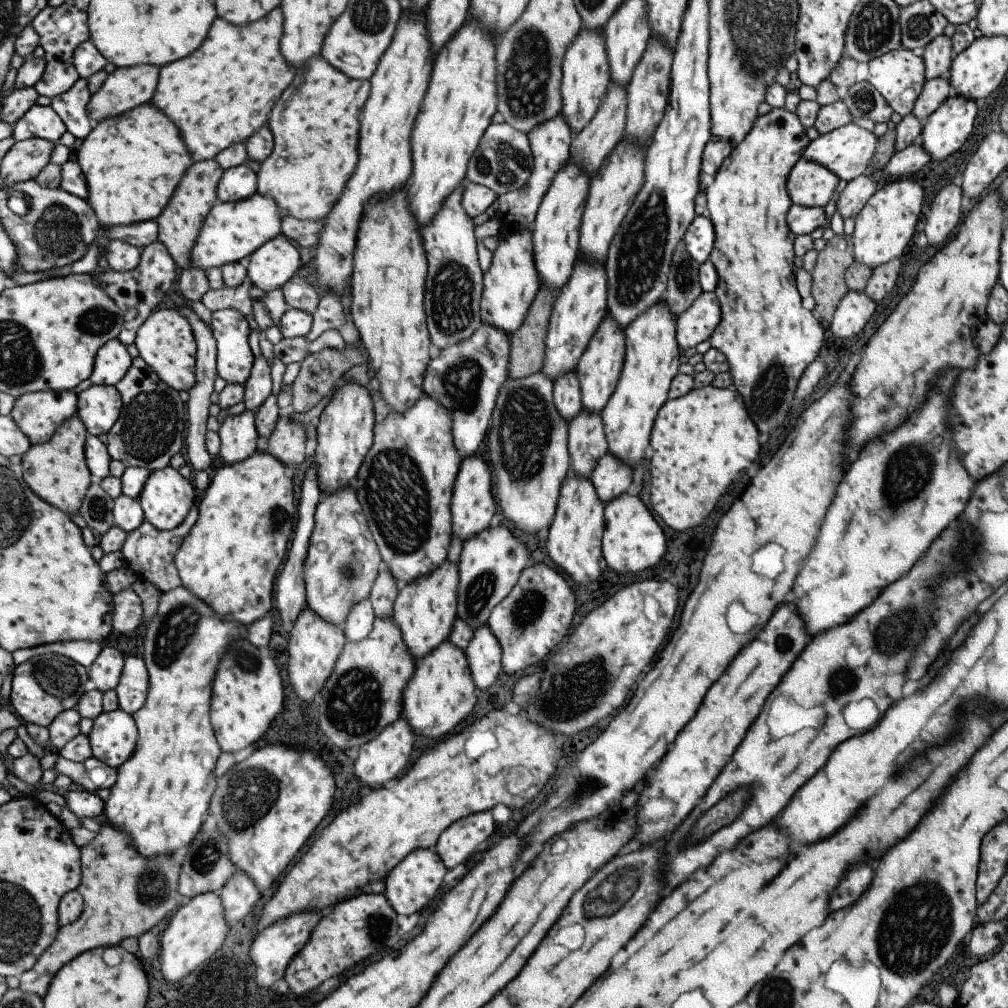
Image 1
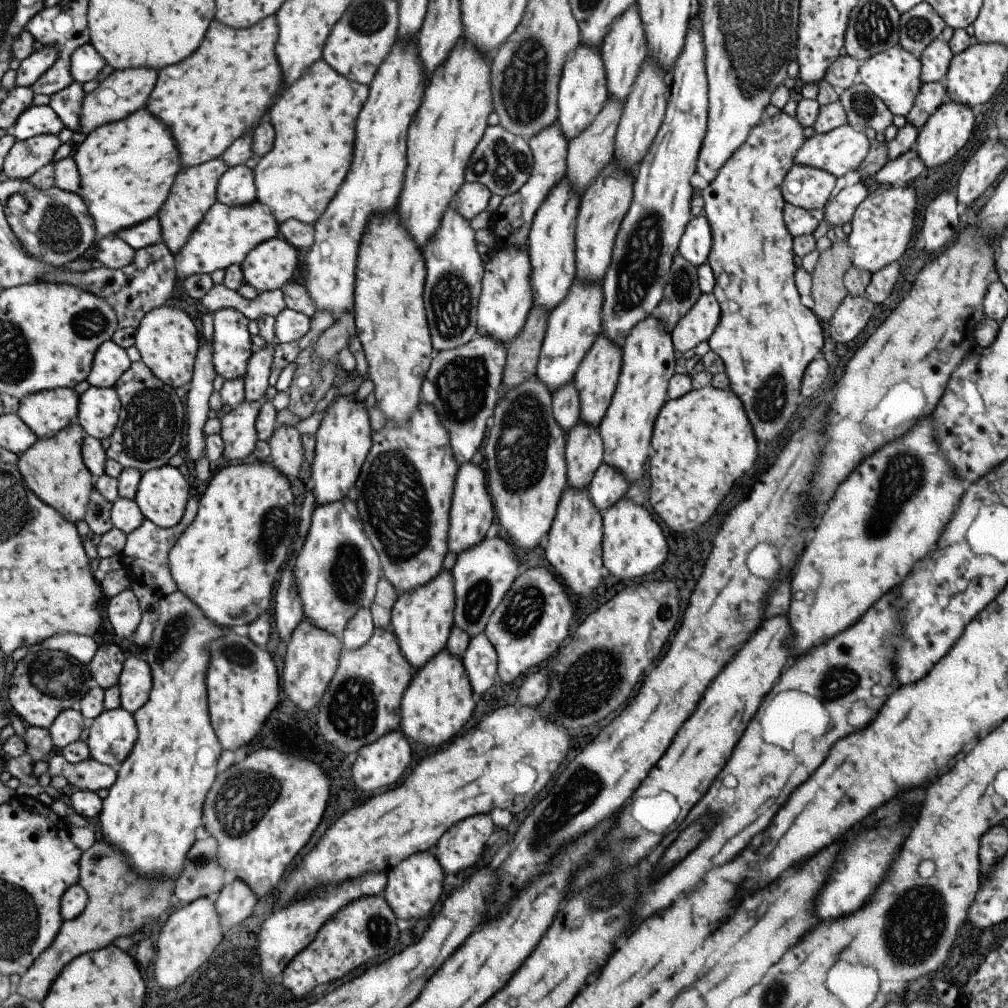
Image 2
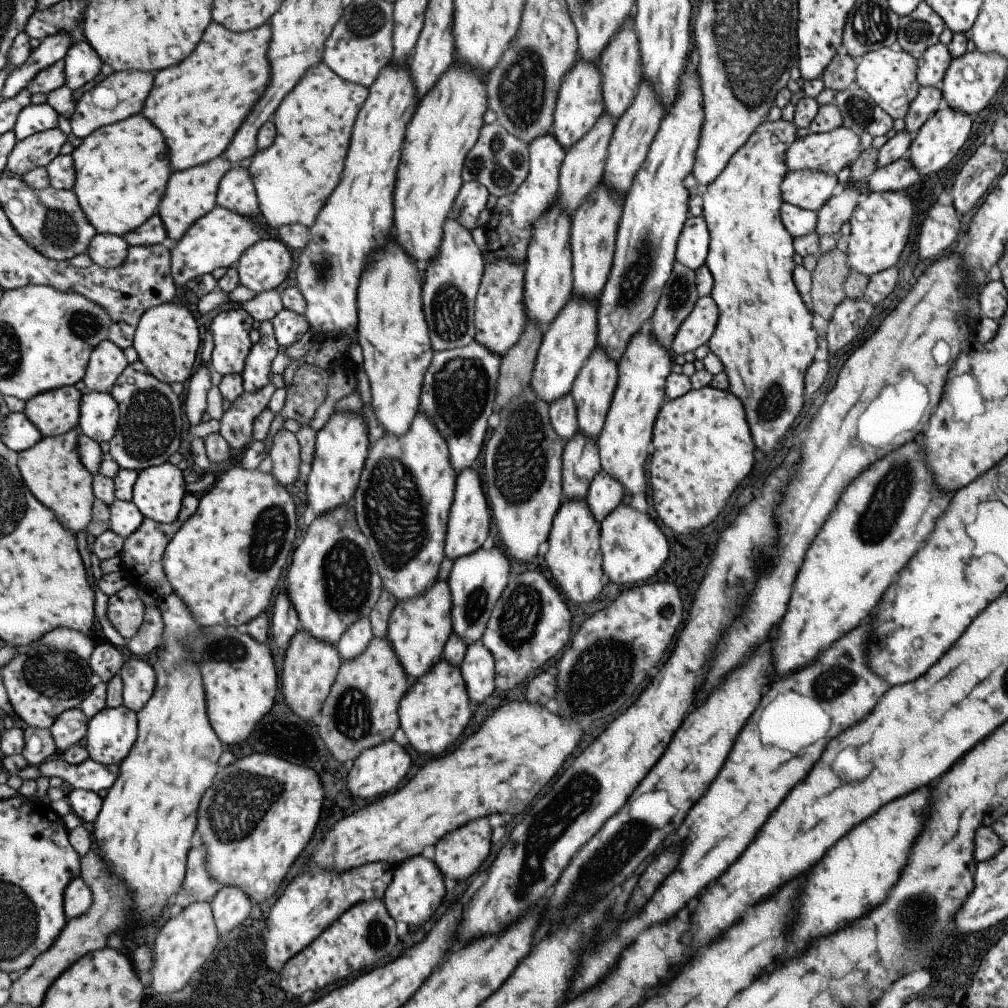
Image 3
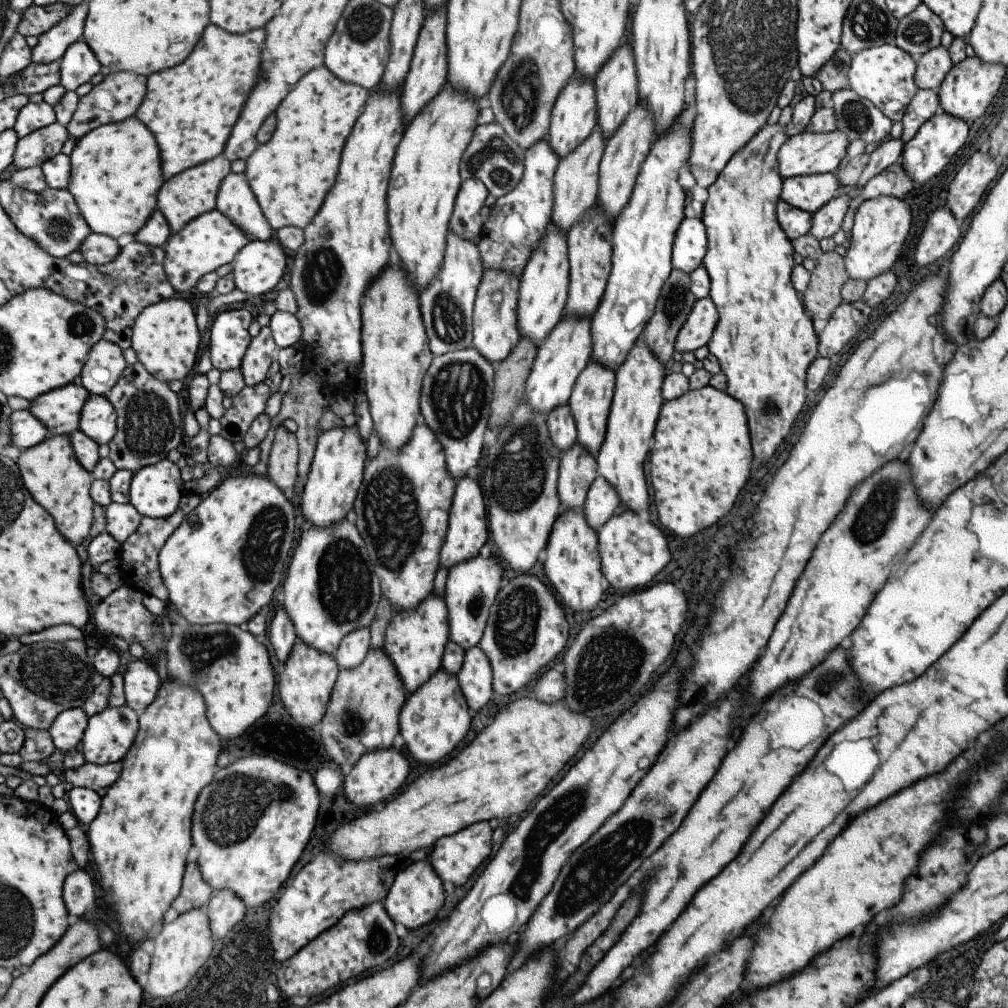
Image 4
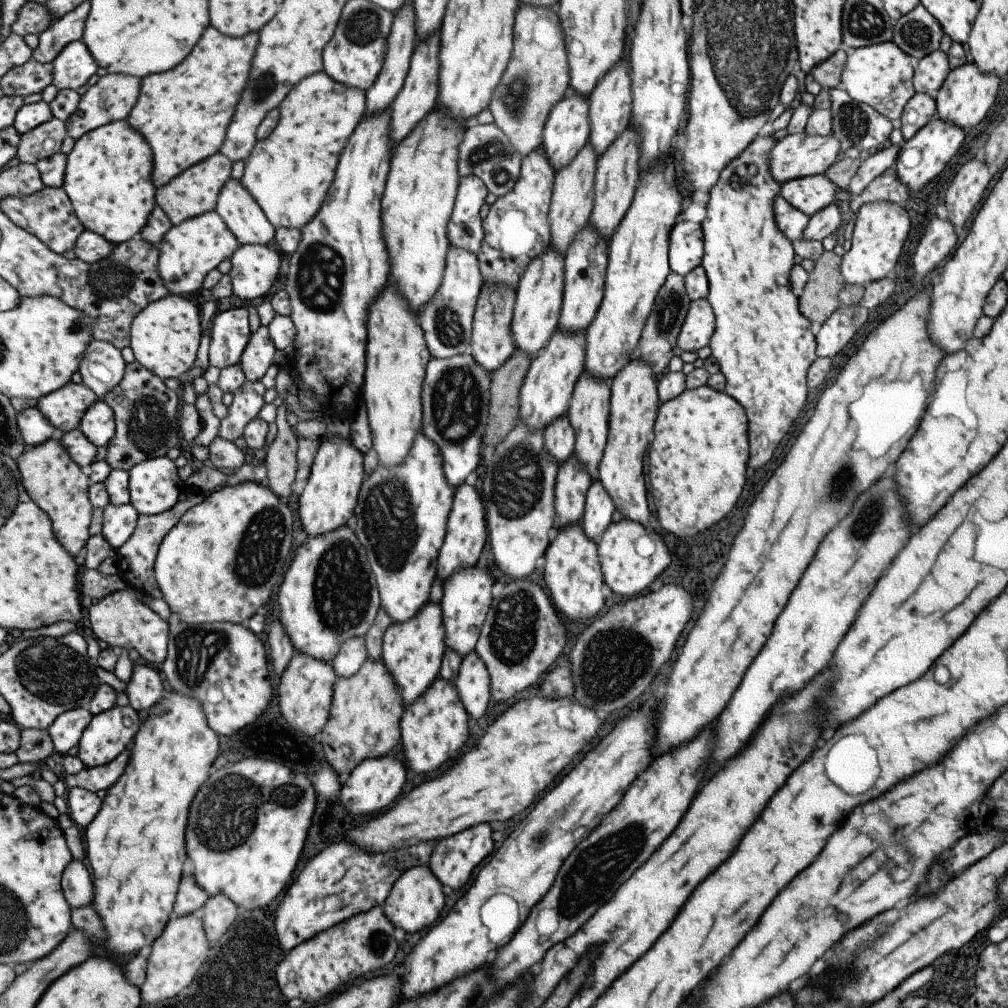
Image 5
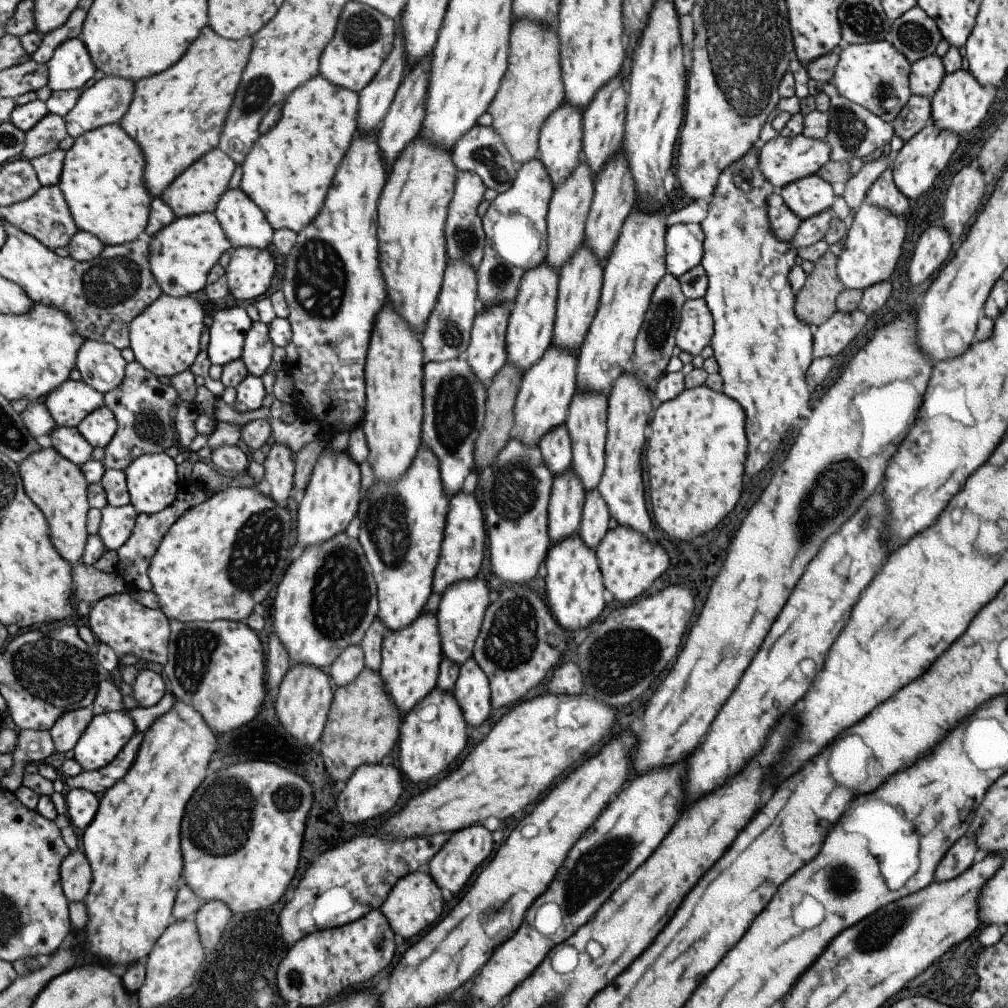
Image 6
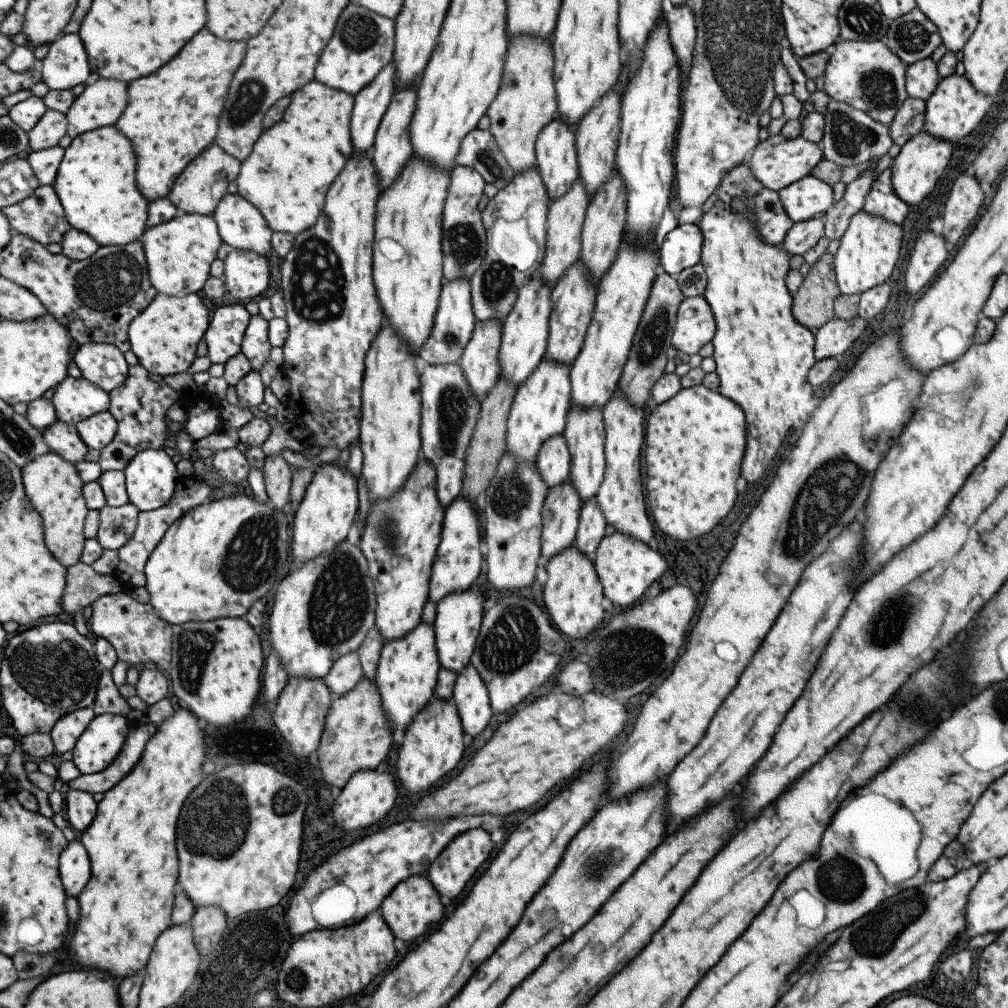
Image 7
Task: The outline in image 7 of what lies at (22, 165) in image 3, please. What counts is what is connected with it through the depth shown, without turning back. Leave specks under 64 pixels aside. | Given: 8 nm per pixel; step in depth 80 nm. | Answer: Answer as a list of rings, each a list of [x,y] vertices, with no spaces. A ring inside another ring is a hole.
[[[48,109],[46,115],[28,134],[31,152],[56,147],[67,134],[67,115]]]

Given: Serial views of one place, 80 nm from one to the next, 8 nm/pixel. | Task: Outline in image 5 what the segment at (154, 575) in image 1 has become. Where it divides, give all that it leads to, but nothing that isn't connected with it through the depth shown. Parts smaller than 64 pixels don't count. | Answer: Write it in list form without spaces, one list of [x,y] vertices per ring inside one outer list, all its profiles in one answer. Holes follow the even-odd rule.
[[[183,485],[179,493],[179,498],[169,510],[151,516],[138,515],[135,530],[131,533],[130,538],[127,539],[121,547],[114,550],[117,565],[116,574],[124,582],[125,586],[143,595],[149,595],[153,598],[162,598],[153,572],[158,546],[161,544],[167,532],[169,532],[171,528],[175,526],[175,523],[178,522],[179,518],[183,516],[183,513],[192,506],[203,502],[205,497],[206,495],[199,489]]]

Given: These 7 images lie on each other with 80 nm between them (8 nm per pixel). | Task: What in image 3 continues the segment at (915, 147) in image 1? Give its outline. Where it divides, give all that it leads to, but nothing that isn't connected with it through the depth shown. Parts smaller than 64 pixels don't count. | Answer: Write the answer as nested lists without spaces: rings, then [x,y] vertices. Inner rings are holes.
[[[906,155],[884,167],[877,167],[865,181],[870,192],[905,192],[909,186],[917,182],[919,175]]]

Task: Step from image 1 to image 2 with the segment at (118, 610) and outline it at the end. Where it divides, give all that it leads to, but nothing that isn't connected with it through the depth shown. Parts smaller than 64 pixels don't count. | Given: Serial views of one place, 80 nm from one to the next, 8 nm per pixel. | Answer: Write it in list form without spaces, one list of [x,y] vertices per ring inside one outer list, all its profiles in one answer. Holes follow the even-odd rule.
[[[130,588],[108,598],[105,614],[114,634],[125,639],[131,638],[141,622],[139,604]]]

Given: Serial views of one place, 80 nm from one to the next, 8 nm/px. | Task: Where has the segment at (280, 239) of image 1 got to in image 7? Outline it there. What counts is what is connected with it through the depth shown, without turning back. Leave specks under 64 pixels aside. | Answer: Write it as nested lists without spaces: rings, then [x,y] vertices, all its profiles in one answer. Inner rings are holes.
[[[231,249],[223,260],[225,292],[239,302],[253,301],[265,295],[269,282],[269,263],[263,255]]]

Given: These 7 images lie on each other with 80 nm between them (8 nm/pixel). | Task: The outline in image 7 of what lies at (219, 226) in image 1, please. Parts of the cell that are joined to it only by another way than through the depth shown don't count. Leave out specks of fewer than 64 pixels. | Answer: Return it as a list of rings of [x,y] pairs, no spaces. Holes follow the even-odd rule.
[[[197,213],[177,214],[167,222],[146,227],[140,242],[151,286],[157,293],[175,297],[201,293],[210,264],[223,243],[213,217]]]

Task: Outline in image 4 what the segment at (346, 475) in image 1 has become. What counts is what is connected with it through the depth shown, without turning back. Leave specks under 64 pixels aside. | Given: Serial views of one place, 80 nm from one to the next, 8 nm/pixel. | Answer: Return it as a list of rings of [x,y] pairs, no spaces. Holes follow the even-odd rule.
[[[350,419],[345,425],[318,433],[300,503],[303,518],[309,520],[313,526],[327,526],[341,520],[352,508],[361,484],[365,446],[366,443]]]

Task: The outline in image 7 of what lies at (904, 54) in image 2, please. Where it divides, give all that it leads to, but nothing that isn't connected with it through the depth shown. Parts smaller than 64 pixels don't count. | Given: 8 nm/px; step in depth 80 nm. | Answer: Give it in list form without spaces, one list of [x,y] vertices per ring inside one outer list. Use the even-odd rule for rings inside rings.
[[[839,38],[832,45],[832,52],[827,56],[827,64],[821,75],[823,92],[829,100],[844,102],[885,126],[888,126],[899,106],[908,97],[904,87],[903,64],[882,40],[849,41]]]

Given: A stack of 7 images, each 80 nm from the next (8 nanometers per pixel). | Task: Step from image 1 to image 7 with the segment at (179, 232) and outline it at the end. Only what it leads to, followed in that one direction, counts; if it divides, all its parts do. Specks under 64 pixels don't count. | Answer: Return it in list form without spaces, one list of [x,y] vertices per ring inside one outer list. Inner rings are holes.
[[[213,142],[179,173],[165,198],[176,208],[178,214],[209,215],[215,210],[219,199],[227,192],[227,184],[235,180],[239,170],[240,162]]]

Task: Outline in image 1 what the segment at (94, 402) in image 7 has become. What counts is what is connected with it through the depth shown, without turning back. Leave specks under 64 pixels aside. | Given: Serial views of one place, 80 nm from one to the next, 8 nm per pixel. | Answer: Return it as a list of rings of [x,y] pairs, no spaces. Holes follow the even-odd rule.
[[[73,391],[28,393],[16,400],[10,416],[31,438],[33,445],[50,442],[55,432],[76,415],[78,398]]]

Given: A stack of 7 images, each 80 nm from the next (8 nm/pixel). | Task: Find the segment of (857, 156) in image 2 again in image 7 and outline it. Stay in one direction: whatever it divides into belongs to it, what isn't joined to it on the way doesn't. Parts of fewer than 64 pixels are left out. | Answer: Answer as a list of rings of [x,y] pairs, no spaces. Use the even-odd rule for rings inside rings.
[[[780,134],[769,135],[765,140],[759,141],[745,160],[751,176],[765,189],[776,193],[788,184],[807,176],[811,168],[821,160],[822,152],[818,143],[813,144],[803,140],[800,136],[793,140],[785,140]]]

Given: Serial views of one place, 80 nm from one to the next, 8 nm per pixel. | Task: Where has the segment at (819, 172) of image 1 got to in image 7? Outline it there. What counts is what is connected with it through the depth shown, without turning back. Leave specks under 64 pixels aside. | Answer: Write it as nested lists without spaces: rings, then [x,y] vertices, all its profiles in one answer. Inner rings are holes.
[[[809,174],[778,192],[783,212],[791,222],[821,217],[832,206],[831,186]]]

